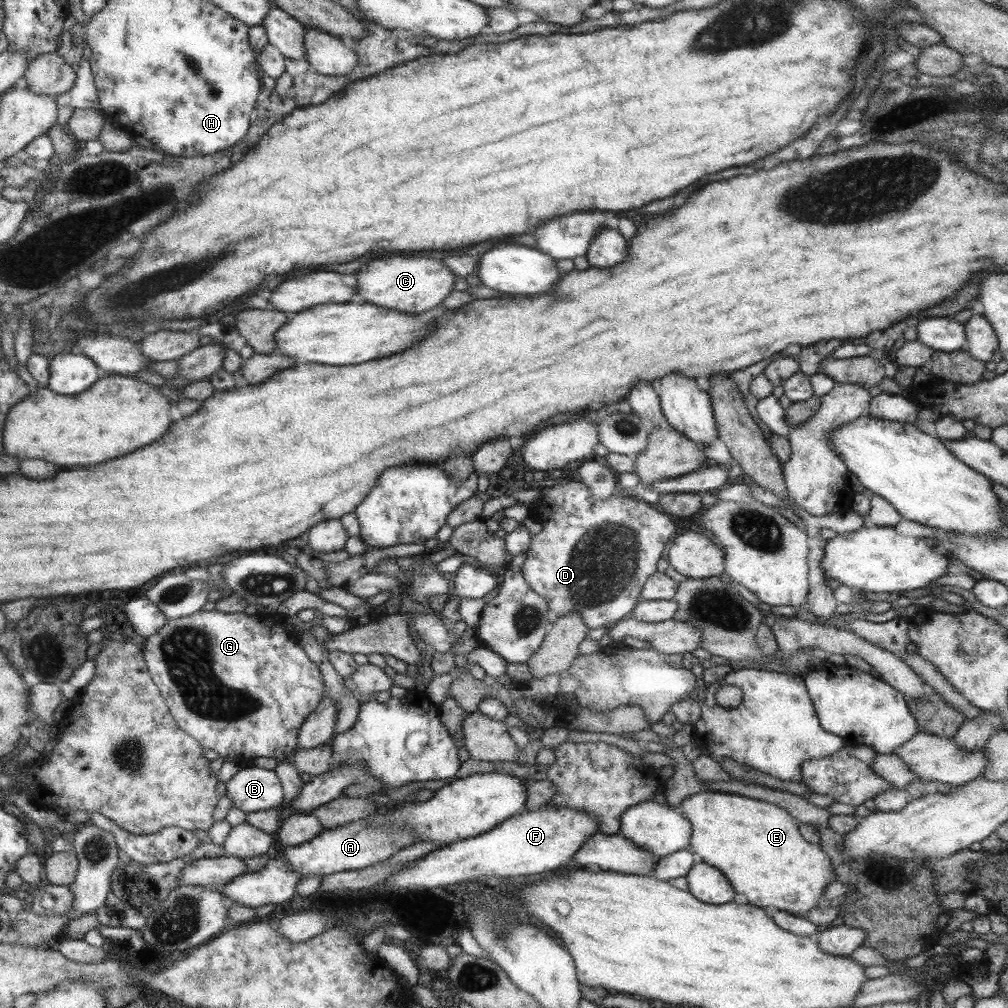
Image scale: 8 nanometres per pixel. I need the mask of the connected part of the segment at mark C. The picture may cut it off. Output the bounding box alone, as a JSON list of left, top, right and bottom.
[354,255,456,315]

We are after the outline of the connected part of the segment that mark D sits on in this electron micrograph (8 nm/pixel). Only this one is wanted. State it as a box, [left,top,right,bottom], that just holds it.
[520,480,675,630]

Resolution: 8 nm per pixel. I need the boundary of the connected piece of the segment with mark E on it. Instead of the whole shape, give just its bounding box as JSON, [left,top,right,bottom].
[679,790,835,916]

